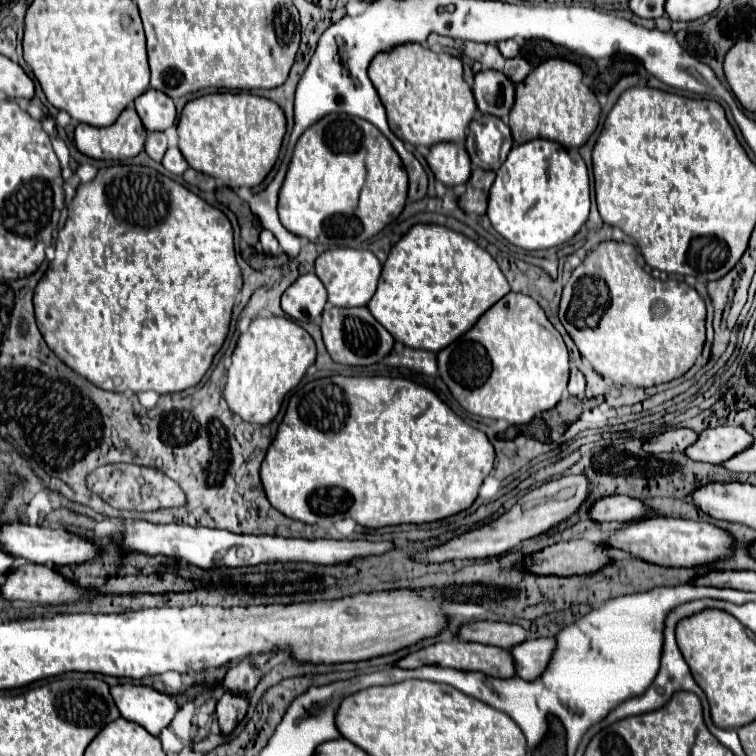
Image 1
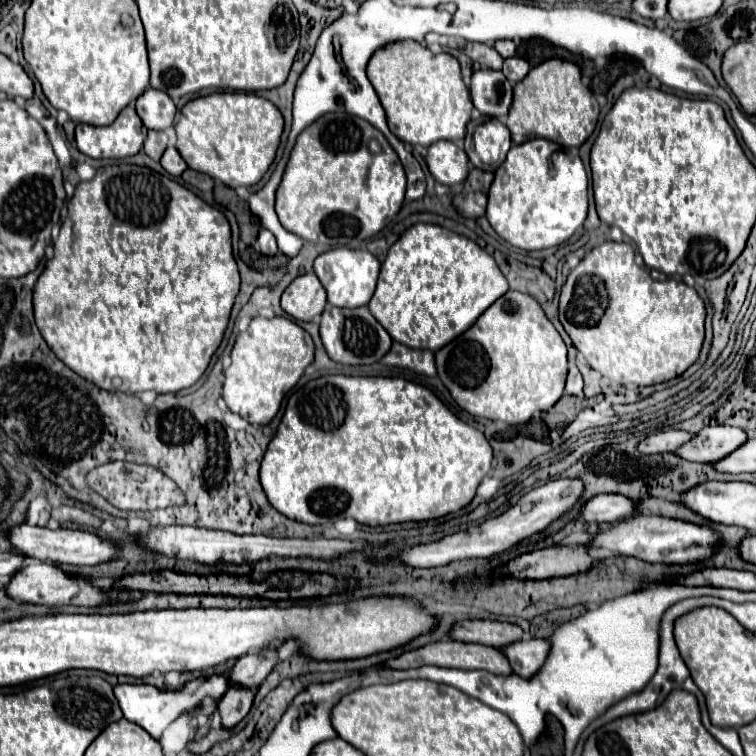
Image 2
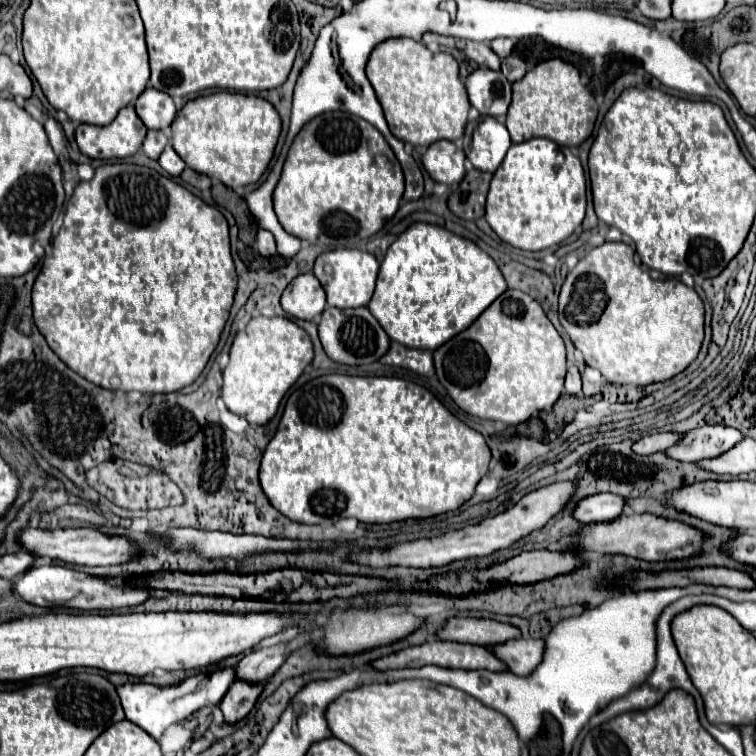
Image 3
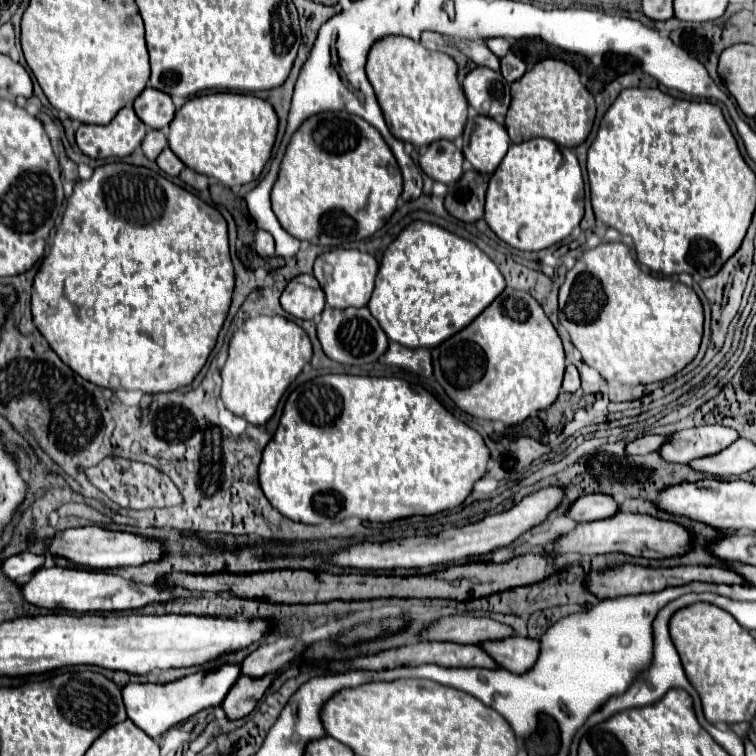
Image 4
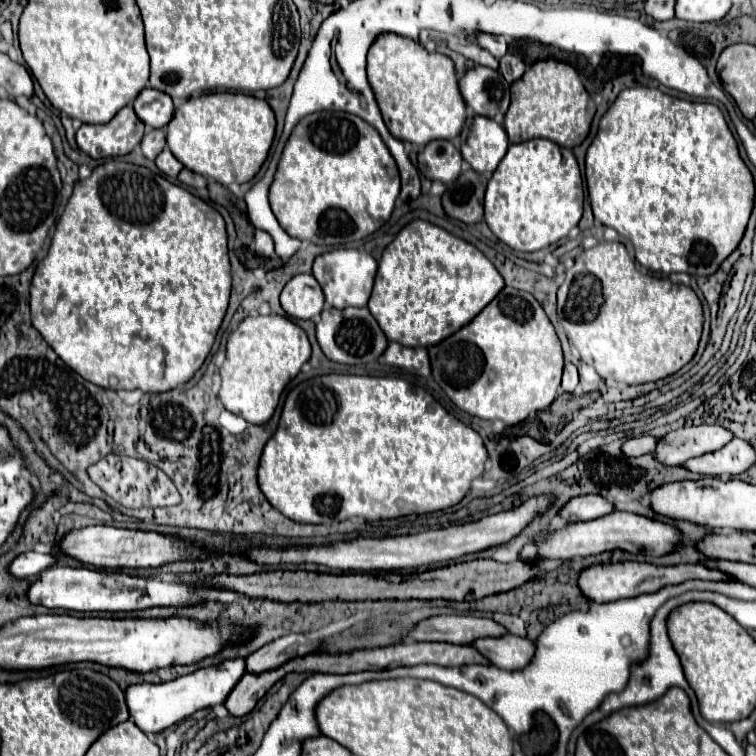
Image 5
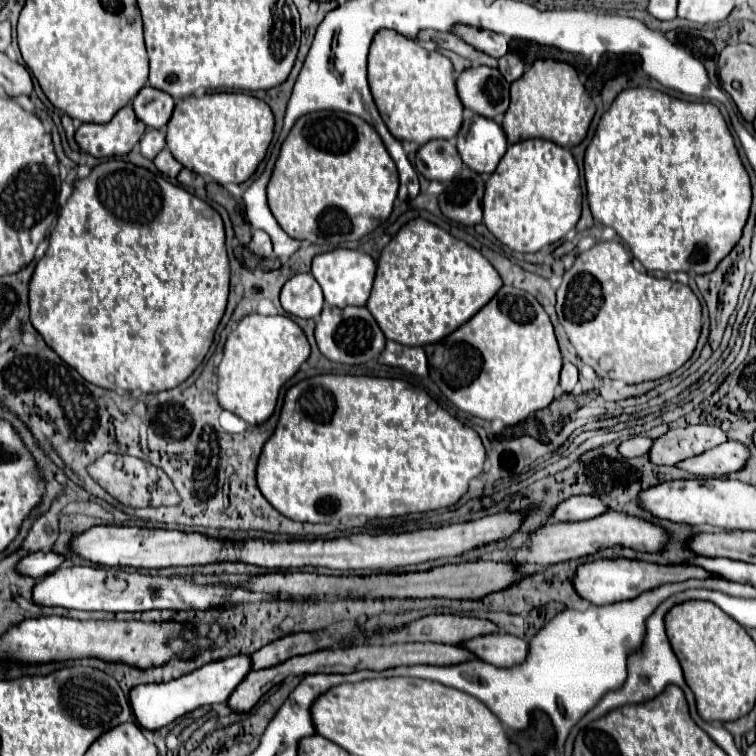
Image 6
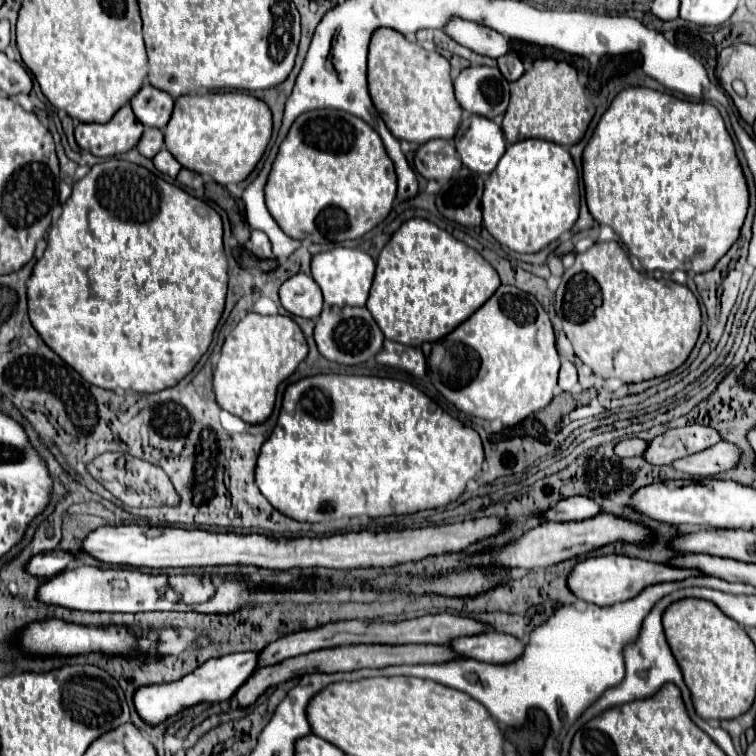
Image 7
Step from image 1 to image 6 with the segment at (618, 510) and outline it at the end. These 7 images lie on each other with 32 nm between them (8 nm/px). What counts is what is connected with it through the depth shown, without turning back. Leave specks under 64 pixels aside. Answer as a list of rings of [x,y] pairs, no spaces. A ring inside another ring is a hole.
[[[572,496],[556,506],[552,516],[560,522],[574,522],[574,520],[590,520],[594,516],[604,514],[608,508],[596,500],[594,496]]]

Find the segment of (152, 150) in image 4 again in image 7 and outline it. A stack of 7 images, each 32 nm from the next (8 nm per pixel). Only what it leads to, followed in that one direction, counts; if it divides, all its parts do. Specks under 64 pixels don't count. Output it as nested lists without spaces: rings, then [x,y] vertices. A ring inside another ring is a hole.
[[[146,128],[144,136],[138,140],[136,150],[144,156],[144,158],[154,158],[164,146],[164,134],[156,128]]]

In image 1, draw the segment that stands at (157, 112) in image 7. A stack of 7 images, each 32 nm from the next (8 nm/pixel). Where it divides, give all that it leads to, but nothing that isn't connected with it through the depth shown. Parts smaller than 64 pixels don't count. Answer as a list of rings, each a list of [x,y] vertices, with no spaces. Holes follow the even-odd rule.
[[[148,88],[136,100],[136,112],[146,130],[166,130],[176,120],[176,106],[172,98],[154,88]]]

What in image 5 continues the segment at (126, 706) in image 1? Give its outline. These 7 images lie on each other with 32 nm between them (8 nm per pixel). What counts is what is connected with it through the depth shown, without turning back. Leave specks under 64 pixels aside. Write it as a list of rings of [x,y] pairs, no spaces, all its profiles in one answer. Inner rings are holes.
[[[232,658],[214,666],[198,668],[192,674],[180,676],[164,684],[134,684],[126,690],[130,716],[140,726],[140,730],[150,734],[162,732],[164,728],[184,720],[186,716],[194,714],[200,708],[222,704],[244,674],[246,674],[246,658]]]

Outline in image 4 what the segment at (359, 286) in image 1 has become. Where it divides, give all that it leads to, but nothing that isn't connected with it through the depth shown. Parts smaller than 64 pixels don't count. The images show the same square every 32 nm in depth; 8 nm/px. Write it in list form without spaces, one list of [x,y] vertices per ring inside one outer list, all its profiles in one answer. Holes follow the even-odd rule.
[[[338,248],[332,252],[324,252],[314,262],[314,276],[320,282],[326,302],[332,308],[348,308],[348,306],[366,306],[370,300],[370,294],[374,290],[374,278],[378,272],[378,262],[372,254],[360,252],[360,250],[346,250]]]

